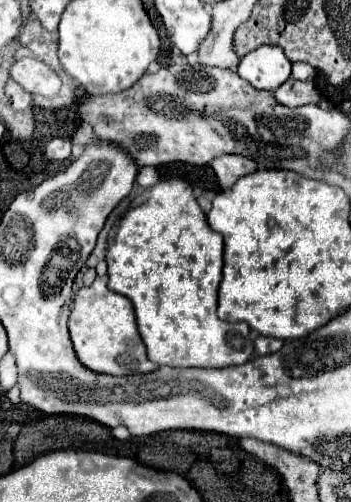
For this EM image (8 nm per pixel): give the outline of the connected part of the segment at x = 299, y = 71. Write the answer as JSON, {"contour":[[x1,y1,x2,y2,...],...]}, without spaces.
{"contour":[[295,62,292,64,292,73,291,76,294,79,300,81,311,81,316,77,316,70,311,67,311,65,307,65,304,62]]}

